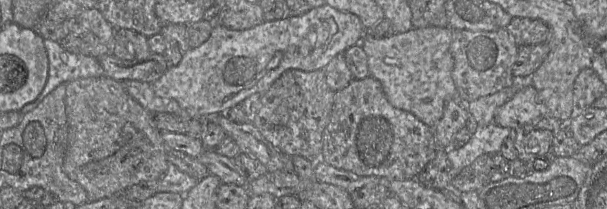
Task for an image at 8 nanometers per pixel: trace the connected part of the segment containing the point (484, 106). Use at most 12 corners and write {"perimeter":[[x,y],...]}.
{"perimeter":[[530,77],[515,78],[513,85],[495,94],[460,104],[474,116],[479,126],[494,123],[498,108]]}

